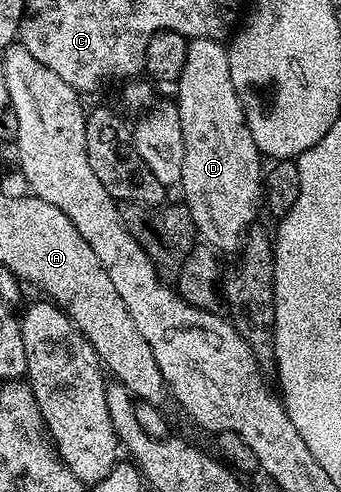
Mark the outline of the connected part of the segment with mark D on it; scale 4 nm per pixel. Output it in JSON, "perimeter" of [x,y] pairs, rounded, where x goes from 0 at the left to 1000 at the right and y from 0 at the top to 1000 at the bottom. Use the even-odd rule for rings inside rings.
{"perimeter":[[[566,79],[554,85],[551,106],[545,108],[545,132],[534,140],[534,157],[525,169],[513,171],[510,195],[516,220],[522,222],[522,238],[534,254],[534,287],[540,289],[540,317],[534,319],[534,360],[528,362],[525,378],[540,380],[537,411],[557,425],[557,433],[575,451],[575,467],[584,484],[595,488],[607,500],[630,506],[636,512],[680,510],[677,514],[701,512],[716,500],[716,490],[727,482],[727,472],[742,467],[751,445],[751,427],[765,427],[768,421],[768,339],[762,348],[762,329],[768,317],[757,295],[745,287],[745,278],[733,270],[733,254],[716,236],[716,224],[704,211],[698,189],[686,181],[686,165],[674,165],[674,124],[669,122],[669,96],[654,85],[630,79]]]}

